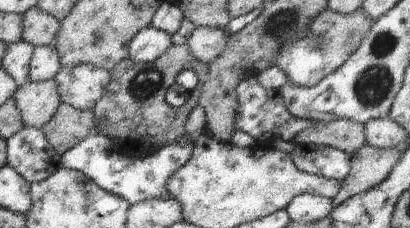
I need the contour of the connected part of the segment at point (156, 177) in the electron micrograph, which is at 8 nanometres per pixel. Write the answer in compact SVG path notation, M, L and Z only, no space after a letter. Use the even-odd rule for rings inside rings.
M93 133L83 142L60 155L60 166L63 169L81 171L85 176L94 180L99 188L124 198L132 205L167 196L167 180L190 159L194 146L195 141L189 140L185 134L175 142L153 151L150 155L132 157L113 149L112 140L107 135Z

